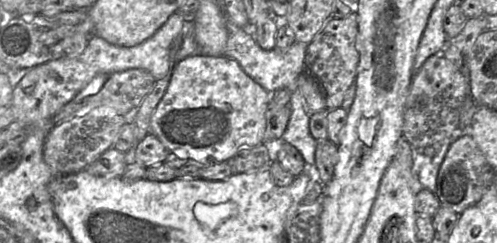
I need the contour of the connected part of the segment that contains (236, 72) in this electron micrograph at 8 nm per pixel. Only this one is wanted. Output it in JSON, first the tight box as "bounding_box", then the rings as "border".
{"bounding_box":[150,55,269,165],"border":[[[192,55],[173,68],[167,90],[155,109],[150,133],[155,135],[170,153],[184,153],[202,165],[226,162],[241,150],[265,142],[266,112],[269,109],[269,92],[256,83],[240,64],[226,56]]]}

